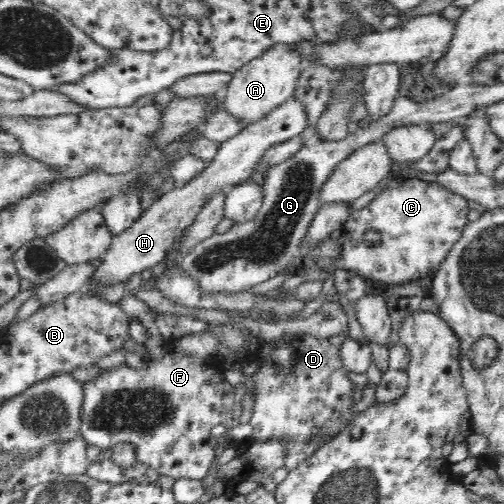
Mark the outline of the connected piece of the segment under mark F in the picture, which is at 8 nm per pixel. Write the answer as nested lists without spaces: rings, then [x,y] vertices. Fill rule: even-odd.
[[[172,337],[165,338],[162,341],[162,354],[159,357],[148,357],[146,362],[142,362],[142,366],[130,366],[130,362],[118,362],[118,366],[103,369],[94,380],[90,380],[82,385],[82,404],[79,410],[79,435],[86,441],[86,444],[98,446],[99,449],[110,451],[114,446],[122,444],[122,442],[131,444],[136,452],[135,462],[146,464],[150,469],[156,471],[159,476],[168,476],[181,480],[188,478],[189,480],[202,481],[209,474],[210,466],[216,458],[215,449],[224,443],[225,434],[229,429],[238,423],[240,408],[234,406],[234,402],[238,402],[238,394],[235,394],[234,386],[226,381],[226,377],[222,372],[223,356],[220,354],[194,354],[194,350],[182,350],[182,346],[178,345],[178,339]]]

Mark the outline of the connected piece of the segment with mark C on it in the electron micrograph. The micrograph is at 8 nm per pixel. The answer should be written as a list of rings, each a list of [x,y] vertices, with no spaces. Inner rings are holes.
[[[399,175],[396,179],[387,179],[384,185],[385,188],[376,194],[375,198],[370,201],[368,205],[356,211],[350,212],[350,216],[347,218],[342,228],[341,237],[343,237],[344,242],[342,245],[341,255],[340,258],[335,259],[334,267],[336,269],[340,268],[344,270],[353,270],[356,272],[356,274],[362,276],[366,280],[375,283],[377,286],[380,284],[395,285],[405,283],[426,275],[434,276],[435,272],[439,269],[440,266],[442,266],[442,262],[446,260],[448,251],[453,247],[455,242],[458,242],[458,239],[462,236],[464,227],[468,224],[467,214],[469,209],[467,199],[462,195],[450,192],[449,190],[442,188],[439,184],[421,180],[418,177],[410,178]],[[370,230],[374,230],[380,234],[380,244],[370,246],[370,244],[365,243],[364,235]]]

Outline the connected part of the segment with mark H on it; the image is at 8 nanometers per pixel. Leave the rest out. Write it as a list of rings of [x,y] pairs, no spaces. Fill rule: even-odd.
[[[293,97],[286,100],[284,104],[280,104],[278,109],[275,109],[272,113],[267,115],[266,119],[258,122],[256,125],[251,125],[248,129],[241,130],[237,135],[225,140],[219,144],[215,157],[207,163],[205,169],[193,178],[189,183],[181,186],[176,186],[165,194],[159,194],[159,199],[155,201],[149,208],[147,208],[140,215],[140,218],[130,228],[123,230],[120,234],[113,236],[111,245],[108,247],[100,266],[97,266],[91,274],[90,280],[93,284],[93,293],[88,294],[92,297],[102,296],[106,288],[112,288],[112,286],[123,285],[124,282],[130,280],[132,274],[140,274],[148,268],[157,271],[161,267],[164,258],[166,258],[166,252],[170,250],[171,244],[174,239],[186,230],[193,220],[196,218],[197,212],[200,210],[203,202],[218,189],[223,186],[237,185],[244,179],[251,176],[251,170],[257,165],[259,158],[264,154],[268,147],[278,144],[279,142],[286,142],[297,138],[297,136],[306,128],[306,113],[304,113],[304,106],[302,106]]]

